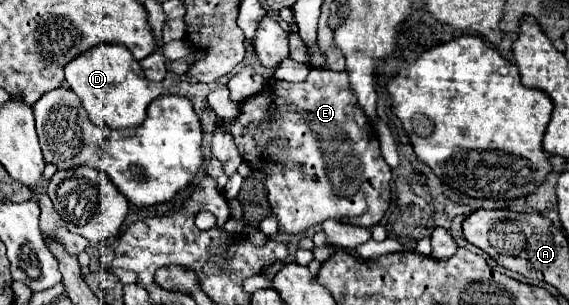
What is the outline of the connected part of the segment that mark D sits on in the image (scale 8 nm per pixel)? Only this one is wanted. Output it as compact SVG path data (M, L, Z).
M99 44L77 56L65 66L65 78L71 90L81 98L91 122L113 130L137 128L145 120L147 106L163 94L163 82L151 82L143 76L139 62L119 44Z

